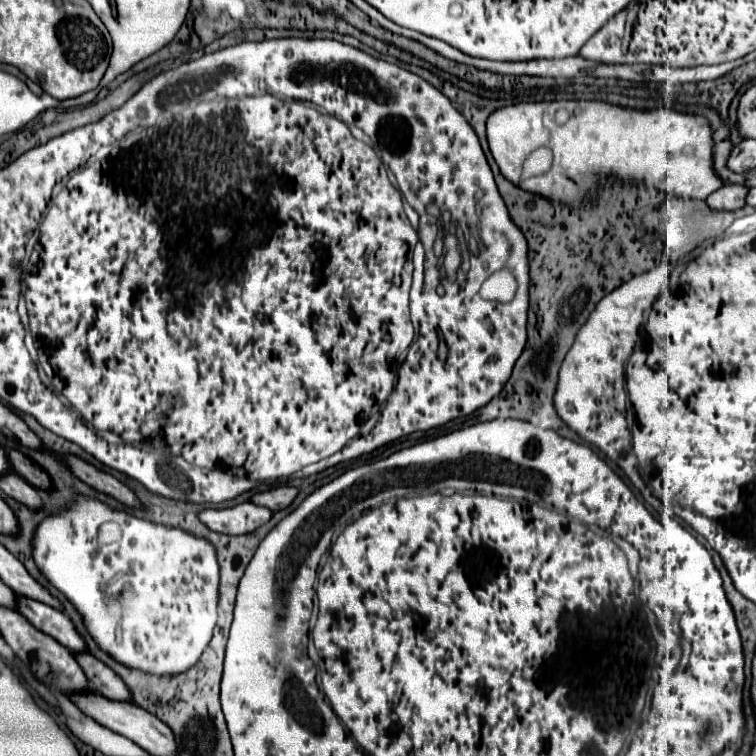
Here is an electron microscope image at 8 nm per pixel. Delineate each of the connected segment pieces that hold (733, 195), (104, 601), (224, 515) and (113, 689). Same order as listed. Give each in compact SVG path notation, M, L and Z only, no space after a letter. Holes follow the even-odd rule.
M722 185L716 193L712 193L706 199L706 205L712 211L736 211L746 205L744 203L746 193L748 189L744 185Z
M74 493L72 499L60 507L60 511L46 515L38 523L32 537L32 559L42 575L66 595L82 617L86 617L86 613L92 617L90 623L86 621L86 629L96 645L128 669L158 677L186 673L200 661L212 639L212 627L216 627L218 621L220 563L216 559L216 549L204 537L192 535L178 527L138 519L96 497ZM104 521L120 523L122 539L112 545L104 545L100 555L90 557L90 553L98 549L96 531Z
M240 503L228 509L202 509L198 515L200 521L214 531L226 535L240 535L264 525L272 517L272 511L266 507L258 507L254 503Z
M80 651L74 653L78 665L82 667L88 683L92 689L96 689L98 693L102 693L108 699L118 699L118 701L132 701L128 687L120 681L120 677L106 667L104 663L100 663L98 659L94 659L90 653Z

